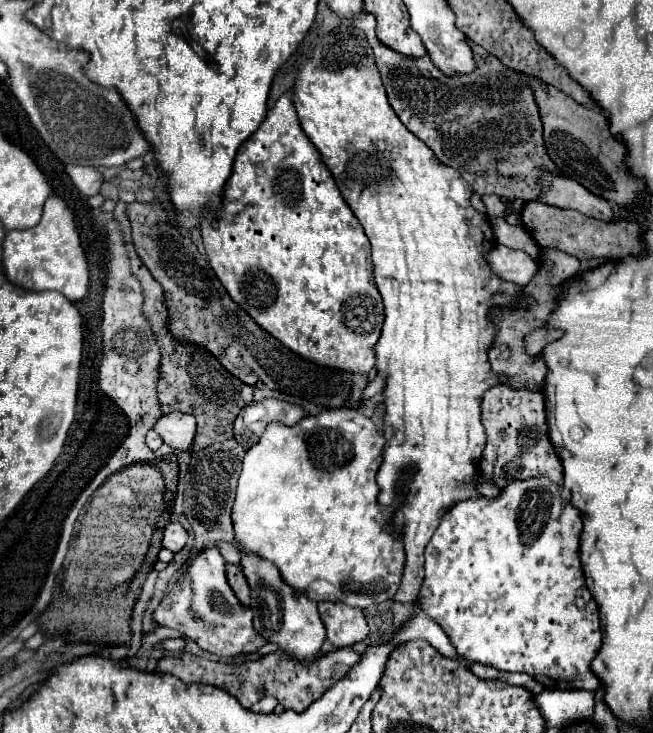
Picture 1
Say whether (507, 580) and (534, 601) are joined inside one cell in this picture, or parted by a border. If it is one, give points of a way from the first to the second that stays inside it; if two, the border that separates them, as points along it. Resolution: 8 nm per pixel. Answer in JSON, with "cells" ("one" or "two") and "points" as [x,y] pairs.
{"cells":"one","points":[[524,599]]}

